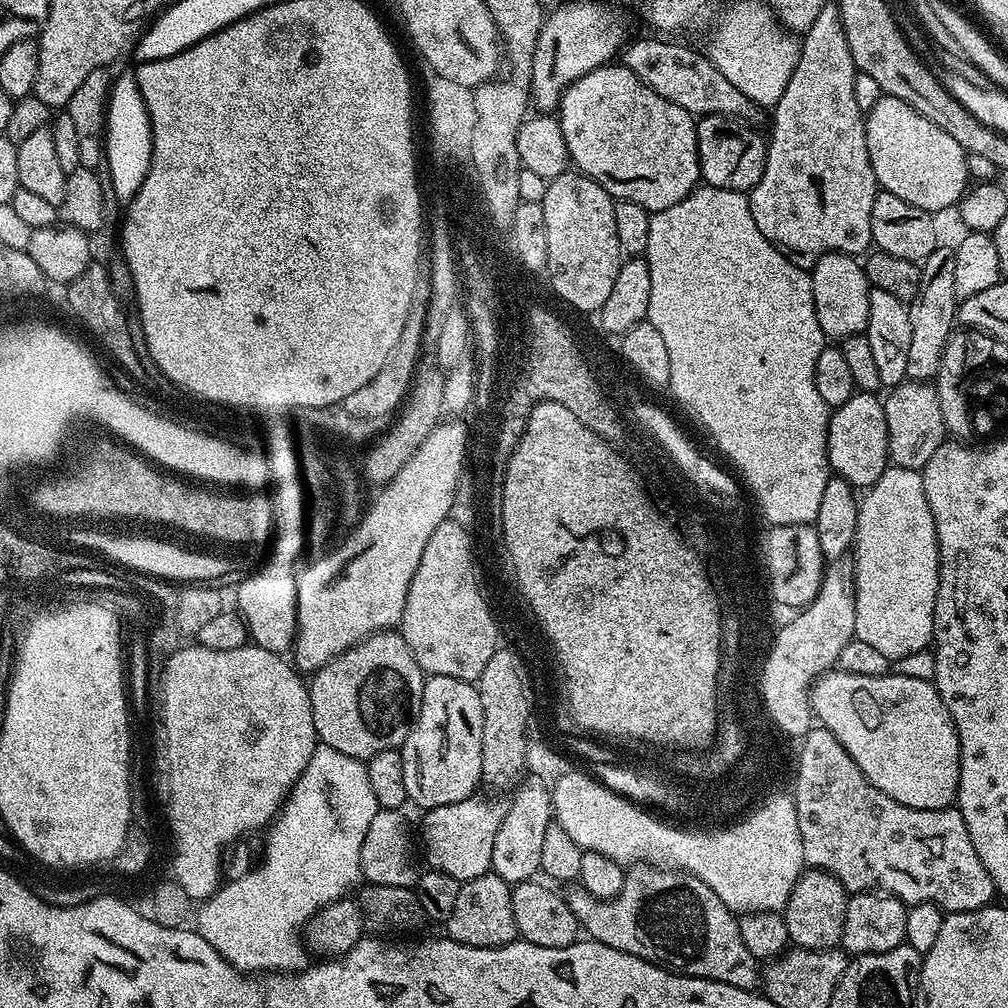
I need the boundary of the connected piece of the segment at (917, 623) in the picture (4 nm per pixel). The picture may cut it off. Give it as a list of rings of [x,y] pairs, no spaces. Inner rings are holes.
[[[889,465],[878,482],[865,491],[860,500],[855,552],[855,639],[877,648],[890,662],[929,647],[940,551],[921,471]]]

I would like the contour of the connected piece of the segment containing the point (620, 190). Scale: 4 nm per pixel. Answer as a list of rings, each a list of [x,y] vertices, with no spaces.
[[[605,66],[594,70],[590,74],[586,74],[582,78],[578,78],[578,82],[574,82],[564,92],[558,107],[558,119],[562,126],[562,138],[566,138],[566,150],[568,151],[569,161],[585,176],[589,176],[594,182],[601,184],[611,196],[616,200],[629,200],[630,202],[638,202],[638,206],[642,206],[649,214],[661,212],[670,206],[674,206],[678,202],[682,202],[682,198],[686,198],[691,192],[696,191],[701,183],[700,159],[698,158],[698,138],[696,137],[696,120],[686,110],[682,110],[682,106],[674,106],[674,102],[670,102],[666,98],[662,98],[654,90],[650,90],[650,86],[646,86],[639,78],[623,66]]]

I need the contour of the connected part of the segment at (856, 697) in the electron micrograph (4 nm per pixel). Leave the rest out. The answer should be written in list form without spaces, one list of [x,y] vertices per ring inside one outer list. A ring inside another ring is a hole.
[[[829,670],[819,676],[812,686],[812,711],[815,719],[823,727],[828,728],[830,734],[834,734],[834,738],[838,738],[838,742],[842,742],[842,746],[854,758],[854,762],[862,770],[862,774],[866,774],[868,781],[874,786],[878,786],[878,790],[882,790],[882,794],[894,798],[894,802],[902,802],[902,806],[910,806],[918,810],[942,810],[956,804],[956,791],[960,777],[960,739],[956,733],[954,722],[931,679],[923,680],[920,676],[895,676],[895,674],[863,676],[862,674],[846,674],[839,670]]]

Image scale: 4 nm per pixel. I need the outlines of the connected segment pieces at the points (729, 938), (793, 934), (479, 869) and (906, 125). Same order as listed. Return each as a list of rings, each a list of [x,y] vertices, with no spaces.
[[[632,866],[627,869],[622,890],[613,900],[595,900],[580,886],[569,888],[572,889],[566,892],[566,899],[579,927],[600,944],[634,954],[652,964],[679,970],[686,976],[726,982],[726,986],[738,986],[747,992],[755,992],[761,987],[762,968],[750,954],[746,942],[742,942],[737,913],[727,908],[722,898],[697,876],[668,866]]]
[[[807,869],[801,873],[799,882],[788,899],[788,905],[782,909],[782,915],[786,922],[788,939],[798,948],[835,948],[842,938],[842,926],[846,918],[846,906],[848,905],[849,893],[833,875],[820,869]]]
[[[479,795],[467,796],[462,802],[434,806],[423,813],[420,820],[420,844],[424,847],[427,867],[461,882],[473,880],[490,871],[494,854],[494,838],[498,826],[508,813],[504,800],[479,800]]]
[[[881,95],[878,102],[866,114],[866,150],[870,154],[870,166],[876,175],[877,185],[890,194],[898,194],[910,206],[939,214],[943,208],[959,205],[970,184],[967,155],[950,138],[950,134],[938,130],[930,118],[922,118],[906,102],[893,96]]]

